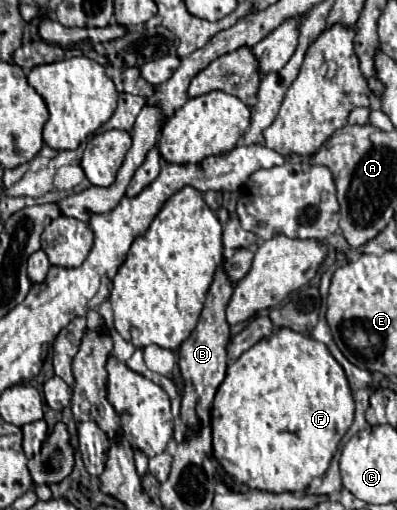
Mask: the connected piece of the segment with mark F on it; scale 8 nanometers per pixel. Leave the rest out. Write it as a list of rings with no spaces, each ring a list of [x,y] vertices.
[[[277,329],[269,337],[261,339],[257,345],[253,345],[249,351],[245,351],[237,361],[229,363],[225,381],[219,385],[217,395],[213,399],[213,407],[211,407],[213,455],[221,463],[221,467],[225,469],[225,473],[229,477],[235,475],[239,481],[247,483],[249,489],[259,489],[259,491],[269,491],[269,493],[285,493],[285,491],[299,493],[299,491],[307,489],[311,479],[325,475],[325,471],[329,469],[329,461],[333,459],[333,453],[338,449],[337,443],[341,441],[341,437],[347,433],[347,429],[353,423],[353,413],[355,413],[355,405],[353,405],[353,395],[349,393],[349,383],[345,381],[343,367],[333,359],[329,349],[323,343],[315,341],[313,337],[309,337],[309,335],[297,333],[293,329]]]

